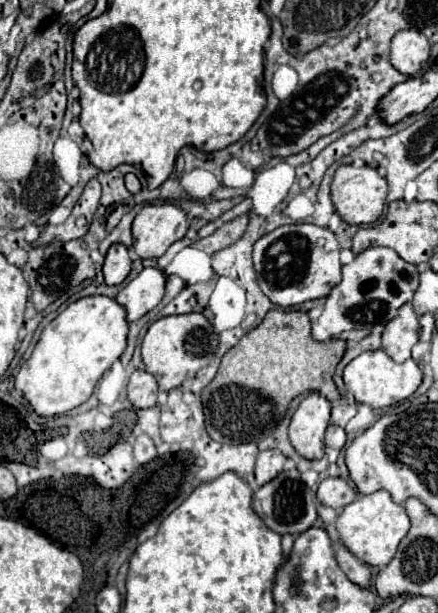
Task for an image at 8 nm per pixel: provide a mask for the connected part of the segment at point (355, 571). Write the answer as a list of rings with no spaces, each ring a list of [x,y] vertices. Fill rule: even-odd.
[[[340,545],[340,547],[336,549],[336,559],[338,559],[340,569],[346,573],[346,577],[348,577],[354,585],[358,585],[358,587],[362,587],[362,589],[370,589],[370,587],[372,587],[372,583],[370,583],[370,579],[372,579],[370,567],[368,567],[366,563],[360,563],[346,547]]]

